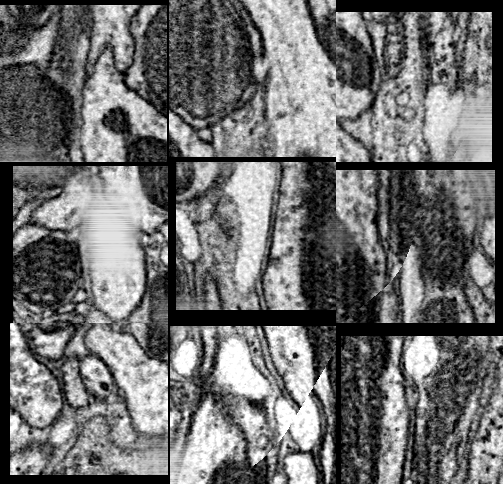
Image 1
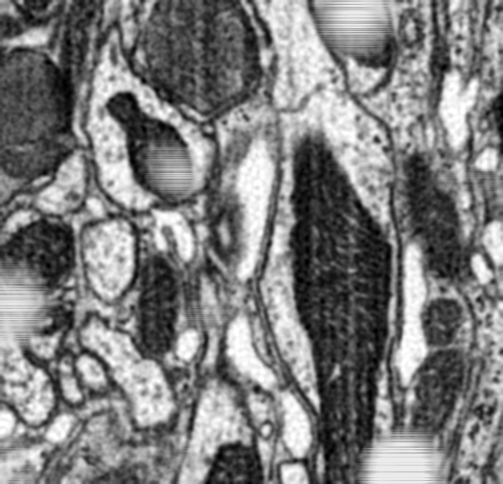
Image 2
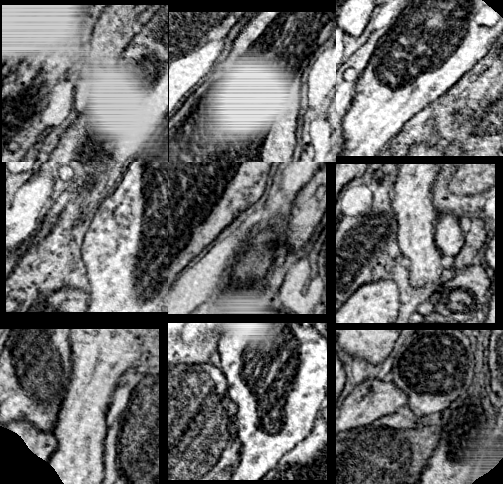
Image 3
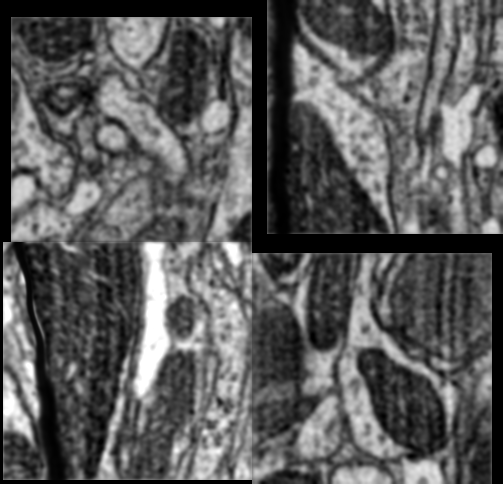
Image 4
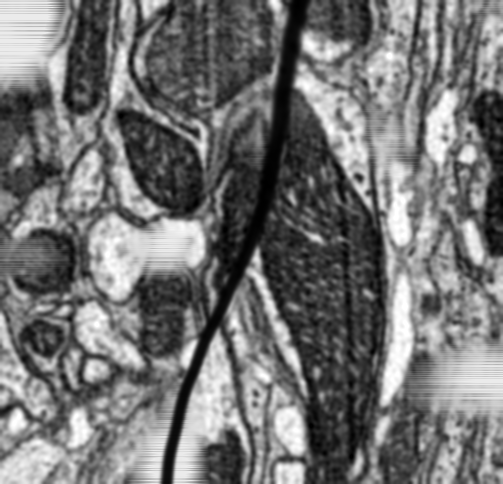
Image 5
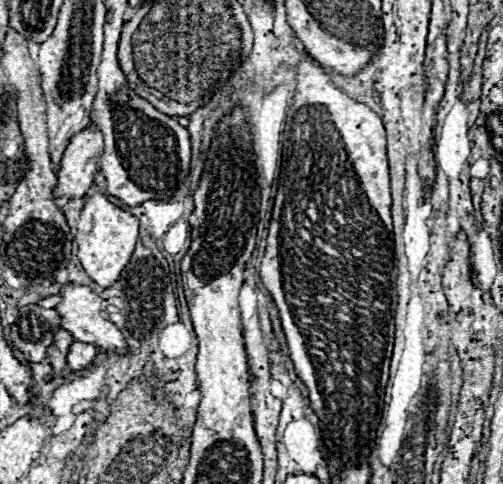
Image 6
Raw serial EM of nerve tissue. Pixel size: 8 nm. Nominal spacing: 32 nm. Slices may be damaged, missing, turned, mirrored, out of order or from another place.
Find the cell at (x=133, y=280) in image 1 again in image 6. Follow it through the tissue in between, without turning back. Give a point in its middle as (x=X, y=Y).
(x=107, y=237)

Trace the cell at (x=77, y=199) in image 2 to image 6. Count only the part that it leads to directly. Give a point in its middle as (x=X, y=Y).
(x=80, y=164)

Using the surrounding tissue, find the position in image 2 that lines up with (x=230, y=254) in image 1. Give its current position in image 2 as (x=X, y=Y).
(x=228, y=257)

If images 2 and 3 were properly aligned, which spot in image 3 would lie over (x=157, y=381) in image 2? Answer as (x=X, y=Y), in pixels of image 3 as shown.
(x=401, y=186)

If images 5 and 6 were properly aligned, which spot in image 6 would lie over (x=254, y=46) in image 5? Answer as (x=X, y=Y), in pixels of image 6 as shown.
(x=233, y=52)

